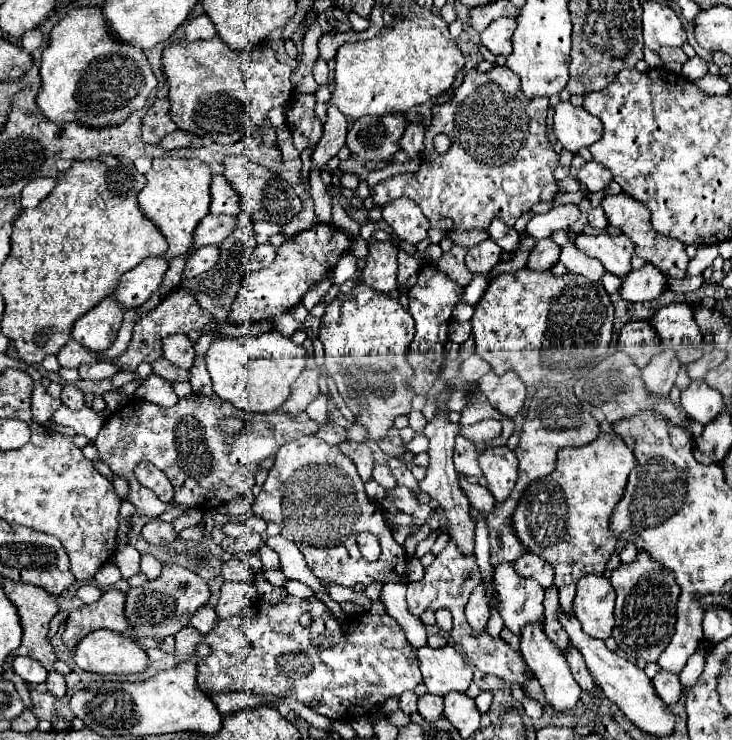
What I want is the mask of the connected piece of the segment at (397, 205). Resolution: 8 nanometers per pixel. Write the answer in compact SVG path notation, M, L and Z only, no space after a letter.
M399 198L387 204L383 208L383 220L405 242L419 244L427 238L429 220L425 218L425 214L421 214L421 208L407 198Z

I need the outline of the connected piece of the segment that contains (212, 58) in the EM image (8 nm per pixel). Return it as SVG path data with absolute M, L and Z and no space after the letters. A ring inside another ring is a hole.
M219 36L211 40L179 40L169 44L163 52L163 72L171 86L169 116L177 124L177 128L197 134L199 138L209 138L217 144L233 144L243 140L245 136L253 136L253 124L263 124L267 120L267 112L279 106L286 107L293 95L289 76L292 68L287 64L279 64L275 58L275 50L269 44L259 44L253 50L233 52Z

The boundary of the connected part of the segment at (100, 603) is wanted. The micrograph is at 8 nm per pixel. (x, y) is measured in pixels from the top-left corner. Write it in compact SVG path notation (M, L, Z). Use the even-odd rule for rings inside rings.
M109 590L95 604L73 610L67 618L61 640L67 646L67 650L73 652L79 640L83 640L89 632L101 628L113 632L125 632L131 628L129 620L125 618L125 596L119 590Z

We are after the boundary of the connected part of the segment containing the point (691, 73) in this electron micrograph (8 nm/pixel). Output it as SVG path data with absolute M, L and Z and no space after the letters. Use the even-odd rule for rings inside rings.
M695 56L695 58L691 58L691 60L687 60L685 64L683 64L683 70L681 70L689 80L699 80L699 78L703 78L705 74L707 74L707 62L703 60L703 58L699 58L699 56Z

